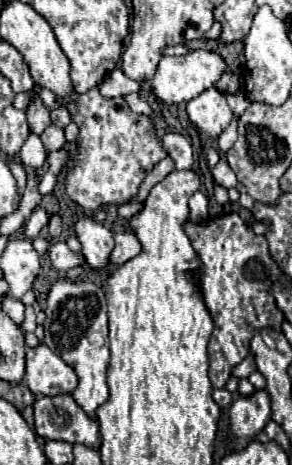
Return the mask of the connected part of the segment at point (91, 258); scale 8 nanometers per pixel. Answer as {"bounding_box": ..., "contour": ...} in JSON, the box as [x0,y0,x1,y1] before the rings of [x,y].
{"bounding_box":[74,218,114,274],"contour":[[[84,218],[78,224],[74,224],[74,232],[78,240],[82,242],[82,254],[86,262],[100,274],[108,270],[108,258],[112,254],[114,238],[112,232],[106,230],[102,224],[94,222],[92,218]]]}

